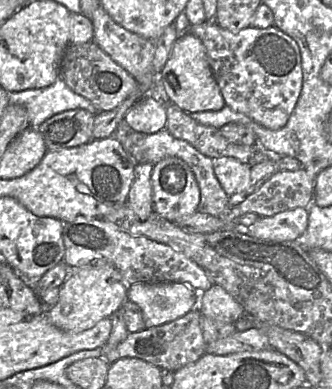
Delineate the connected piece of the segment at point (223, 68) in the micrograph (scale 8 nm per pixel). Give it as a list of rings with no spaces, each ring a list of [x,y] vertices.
[[[207,21],[190,25],[188,32],[203,43],[225,105],[270,130],[286,125],[303,84],[301,53],[292,37],[275,26],[247,27],[233,33]]]

